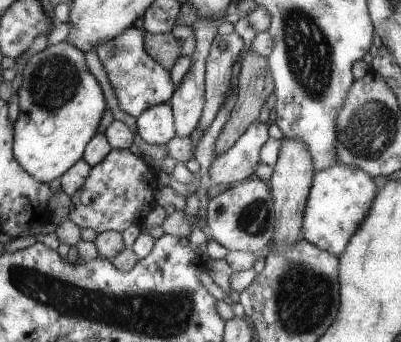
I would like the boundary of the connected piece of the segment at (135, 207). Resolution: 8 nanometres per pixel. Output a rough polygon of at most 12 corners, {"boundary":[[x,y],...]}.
{"boundary":[[111,149],[71,195],[74,225],[121,233],[156,205],[152,168]]}

